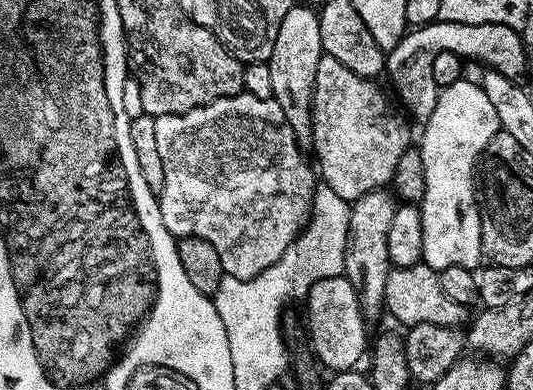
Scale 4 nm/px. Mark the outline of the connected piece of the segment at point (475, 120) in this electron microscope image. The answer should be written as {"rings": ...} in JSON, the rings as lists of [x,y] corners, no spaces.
{"rings":[[[461,77],[454,85],[443,88],[437,97],[434,111],[423,124],[424,136],[419,136],[418,150],[422,153],[422,163],[426,165],[426,193],[418,206],[422,213],[422,253],[423,263],[435,271],[442,272],[454,265],[479,268],[482,263],[482,233],[480,232],[480,205],[478,202],[478,160],[484,154],[486,145],[501,130],[494,106],[483,92],[481,84],[467,83]]]}

